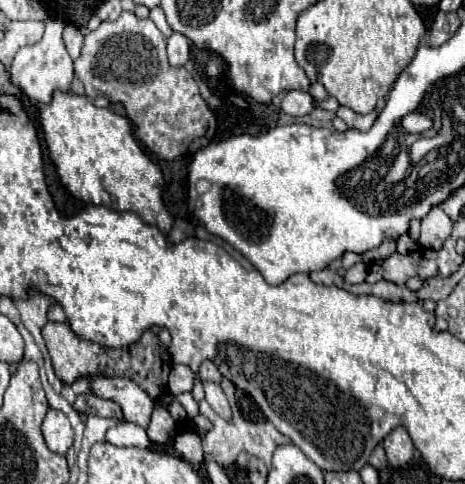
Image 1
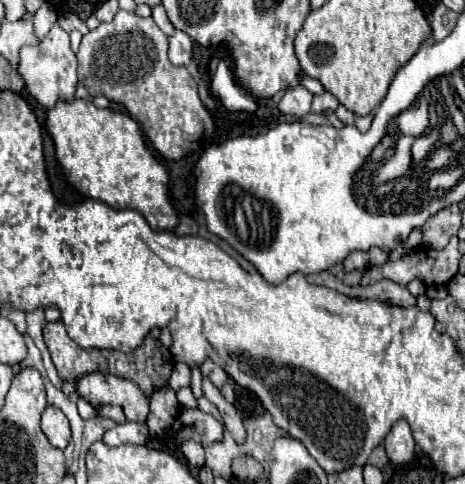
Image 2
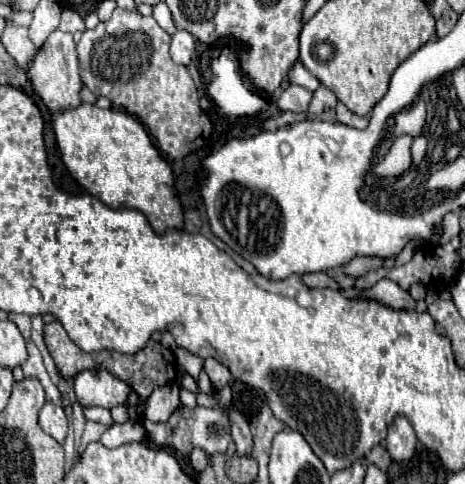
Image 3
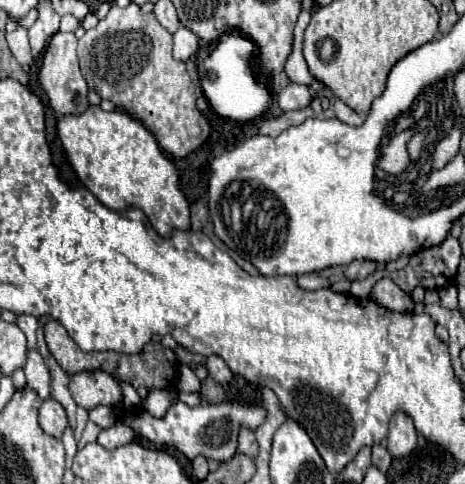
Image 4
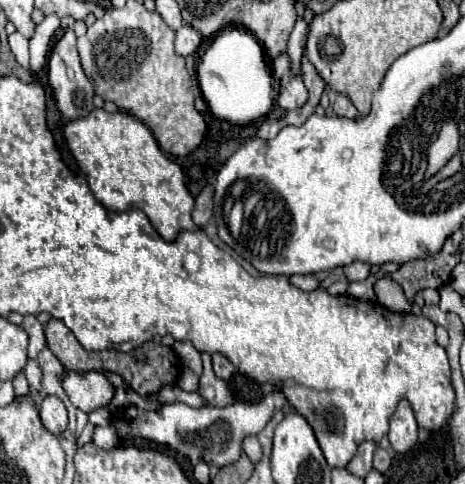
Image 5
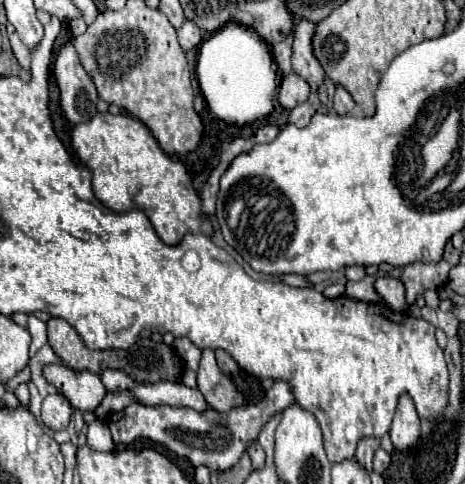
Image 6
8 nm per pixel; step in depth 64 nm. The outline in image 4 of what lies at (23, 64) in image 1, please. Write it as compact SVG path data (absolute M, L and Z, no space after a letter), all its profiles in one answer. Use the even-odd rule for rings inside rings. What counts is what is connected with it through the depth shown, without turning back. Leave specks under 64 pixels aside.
M58 32L52 36L48 48L42 54L42 66L38 72L38 80L50 100L50 106L66 116L66 114L82 114L88 110L88 84L80 72L78 56L76 56L76 36L72 32Z

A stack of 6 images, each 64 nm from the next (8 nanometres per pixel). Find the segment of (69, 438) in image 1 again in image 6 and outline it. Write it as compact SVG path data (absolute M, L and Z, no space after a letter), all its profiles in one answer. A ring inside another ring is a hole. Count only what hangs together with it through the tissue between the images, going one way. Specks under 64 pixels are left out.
M50 394L42 402L42 420L50 430L64 430L70 422L72 406L62 394Z

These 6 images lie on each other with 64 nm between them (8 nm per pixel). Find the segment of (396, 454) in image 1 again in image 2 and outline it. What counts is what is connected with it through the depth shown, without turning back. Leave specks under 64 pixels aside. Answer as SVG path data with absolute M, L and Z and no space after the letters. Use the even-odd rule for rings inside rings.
M398 420L384 440L384 448L392 464L406 464L414 456L414 438L406 420Z

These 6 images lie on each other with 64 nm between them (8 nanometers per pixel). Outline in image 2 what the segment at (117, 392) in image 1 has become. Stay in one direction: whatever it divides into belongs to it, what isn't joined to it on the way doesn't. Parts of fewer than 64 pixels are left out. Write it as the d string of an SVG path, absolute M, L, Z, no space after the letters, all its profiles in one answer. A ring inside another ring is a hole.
M108 372L84 374L76 382L76 392L94 406L122 406L126 418L132 422L146 422L146 416L150 412L148 398L132 380Z

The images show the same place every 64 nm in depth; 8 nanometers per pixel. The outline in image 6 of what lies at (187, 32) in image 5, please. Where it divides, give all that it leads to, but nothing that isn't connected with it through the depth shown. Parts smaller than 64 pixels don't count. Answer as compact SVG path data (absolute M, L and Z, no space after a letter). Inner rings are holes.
M186 20L182 24L182 28L178 30L178 42L180 42L180 46L182 46L184 52L194 50L202 42L202 30L192 20Z

